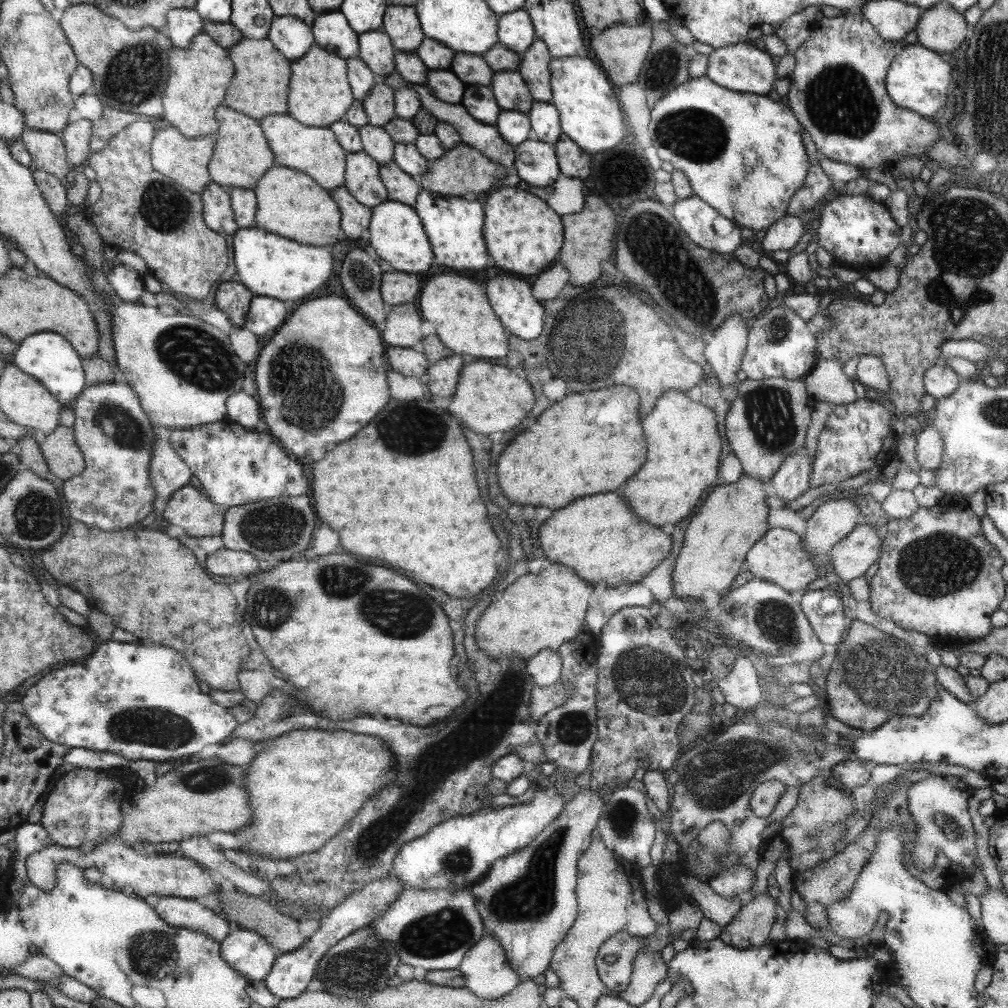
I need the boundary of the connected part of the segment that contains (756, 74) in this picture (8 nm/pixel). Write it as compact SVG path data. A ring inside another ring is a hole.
M733 44L715 48L708 54L707 70L704 74L726 89L751 94L767 94L775 82L775 66L769 54L749 44Z

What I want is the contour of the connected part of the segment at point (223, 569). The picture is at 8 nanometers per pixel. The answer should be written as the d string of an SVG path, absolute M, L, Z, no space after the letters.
M220 548L206 554L205 570L209 570L215 576L230 576L237 580L255 573L258 570L257 561L247 552Z

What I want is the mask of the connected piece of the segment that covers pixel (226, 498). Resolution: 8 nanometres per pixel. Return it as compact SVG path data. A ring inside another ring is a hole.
M223 418L185 430L173 429L168 441L171 449L217 506L228 508L281 495L299 496L307 492L307 478L301 466L291 462L279 445L271 442L271 436L257 432L257 427L245 428Z

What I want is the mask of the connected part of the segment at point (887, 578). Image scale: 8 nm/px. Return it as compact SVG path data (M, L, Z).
M917 507L909 516L905 519L889 519L886 526L882 529L883 539L880 544L879 557L877 558L878 568L875 574L868 580L869 585L869 606L873 611L873 614L879 618L879 620L891 620L895 624L896 631L901 632L904 630L915 630L915 632L921 632L925 634L927 638L930 638L930 646L932 647L944 647L955 646L972 643L978 639L986 639L988 634L992 631L993 627L990 625L990 616L997 610L999 602L1005 597L1005 588L1007 583L1003 581L1001 574L999 574L999 568L1003 564L1003 560L999 558L997 550L989 544L984 538L981 528L979 528L979 520L977 516L970 512L970 509L940 509L935 507Z

